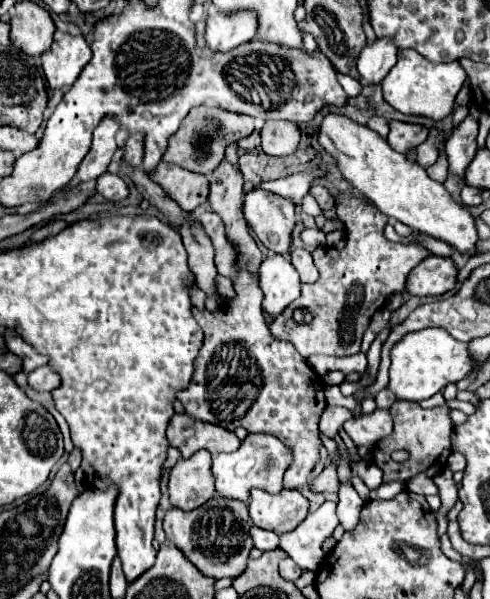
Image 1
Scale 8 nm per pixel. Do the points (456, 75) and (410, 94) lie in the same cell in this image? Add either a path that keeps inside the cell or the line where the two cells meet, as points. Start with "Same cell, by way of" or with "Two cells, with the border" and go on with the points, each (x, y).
Same cell, by way of (416, 98)

